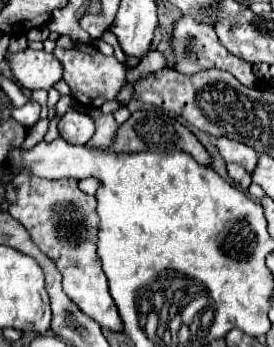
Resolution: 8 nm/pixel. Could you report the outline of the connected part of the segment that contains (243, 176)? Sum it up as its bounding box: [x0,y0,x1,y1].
[227,164,251,190]

